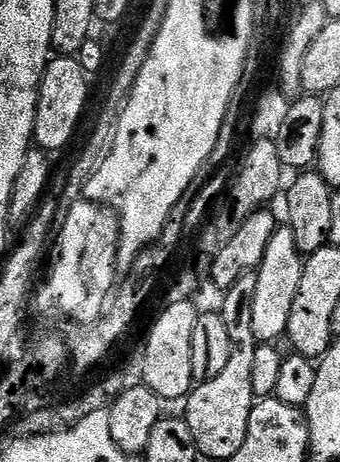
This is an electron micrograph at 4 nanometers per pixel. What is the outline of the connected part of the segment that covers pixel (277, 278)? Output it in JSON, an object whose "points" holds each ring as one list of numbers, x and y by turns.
{"points":[[287,227,277,228,272,236,272,244,266,247,266,255,259,269,255,270,258,287,252,296,254,307,254,335,257,342,276,343,287,334,290,323,290,307,294,303,294,295,298,295,298,283,302,283,302,271,305,258,300,248,294,243,292,230]]}

